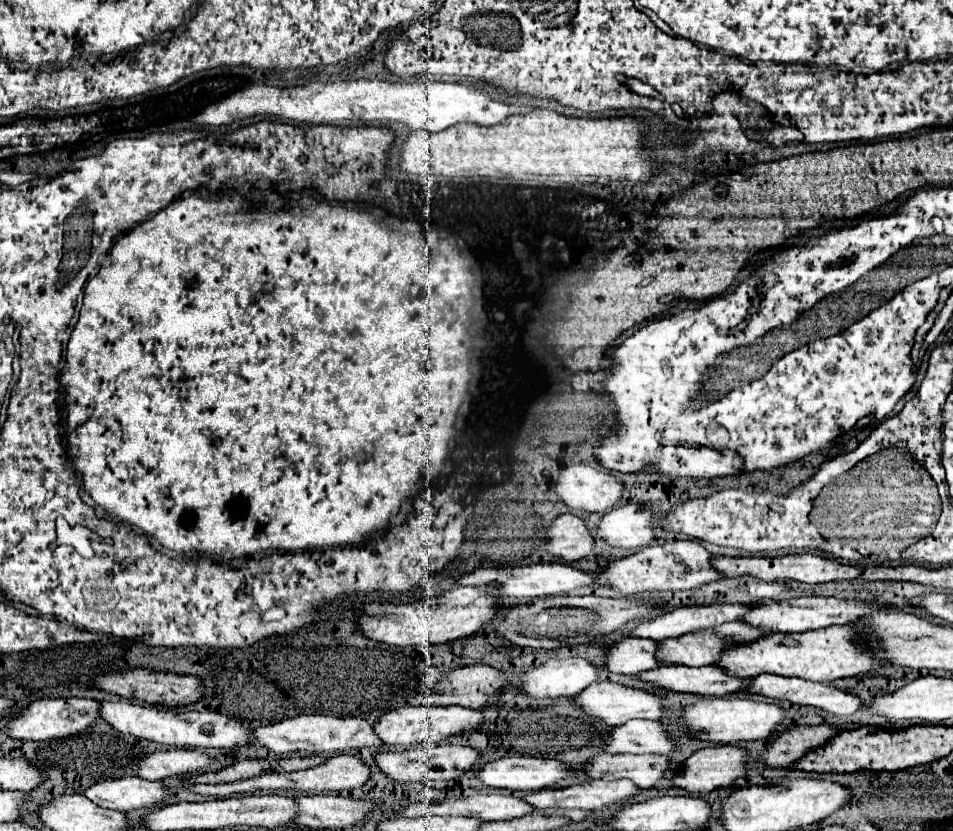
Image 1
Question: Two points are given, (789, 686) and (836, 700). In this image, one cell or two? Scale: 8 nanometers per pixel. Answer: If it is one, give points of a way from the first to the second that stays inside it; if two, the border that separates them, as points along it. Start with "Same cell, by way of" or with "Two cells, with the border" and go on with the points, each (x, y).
Same cell, by way of (809, 693), (823, 700)

